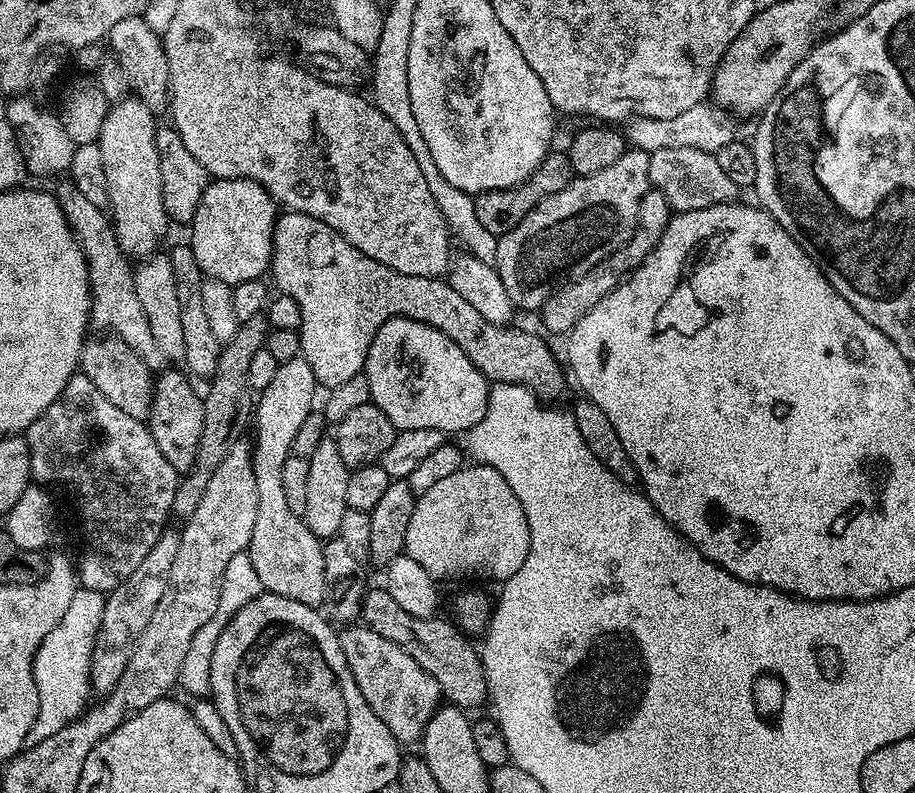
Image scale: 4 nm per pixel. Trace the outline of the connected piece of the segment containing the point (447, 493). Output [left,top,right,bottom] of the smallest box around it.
[403,462,530,582]

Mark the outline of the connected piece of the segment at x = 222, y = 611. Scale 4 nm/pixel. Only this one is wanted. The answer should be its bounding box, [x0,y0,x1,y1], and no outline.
[178,552,264,698]

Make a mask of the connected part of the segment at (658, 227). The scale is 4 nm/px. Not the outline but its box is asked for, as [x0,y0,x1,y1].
[538,190,674,334]

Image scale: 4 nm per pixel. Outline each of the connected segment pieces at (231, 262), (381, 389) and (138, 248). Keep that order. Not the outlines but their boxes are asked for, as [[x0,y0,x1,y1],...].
[[190,179,277,286],[363,316,490,434],[98,98,170,258]]

